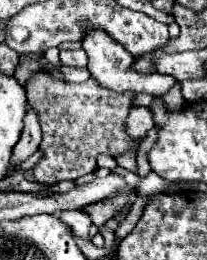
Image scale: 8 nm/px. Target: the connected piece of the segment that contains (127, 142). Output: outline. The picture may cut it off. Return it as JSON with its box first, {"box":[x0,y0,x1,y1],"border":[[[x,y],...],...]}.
{"box":[29,71,139,185],"border":[[[45,71],[37,73],[29,83],[29,103],[37,107],[39,121],[43,129],[43,141],[39,149],[43,151],[43,159],[33,167],[33,175],[37,183],[55,185],[59,181],[75,181],[87,173],[93,173],[97,163],[97,155],[119,155],[127,149],[137,149],[139,143],[133,143],[125,133],[125,119],[131,111],[133,95],[117,95],[115,91],[105,91],[95,87],[93,79],[87,83],[57,83]]]}

